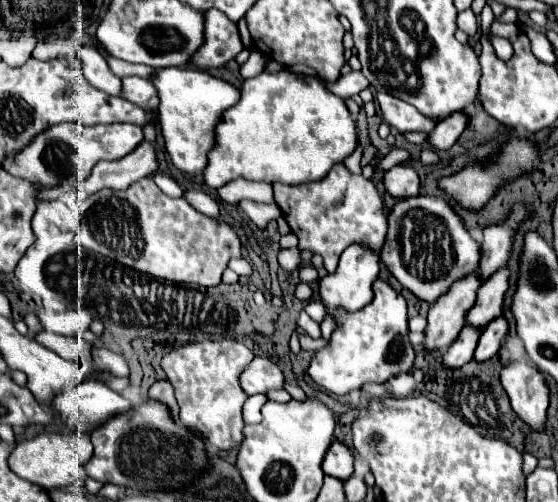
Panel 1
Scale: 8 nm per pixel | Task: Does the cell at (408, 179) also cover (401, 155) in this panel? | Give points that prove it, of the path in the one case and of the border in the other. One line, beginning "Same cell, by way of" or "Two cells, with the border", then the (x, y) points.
Two cells, with the border (384, 173), (387, 170), (393, 168), (393, 166), (396, 166), (397, 164), (405, 163)

